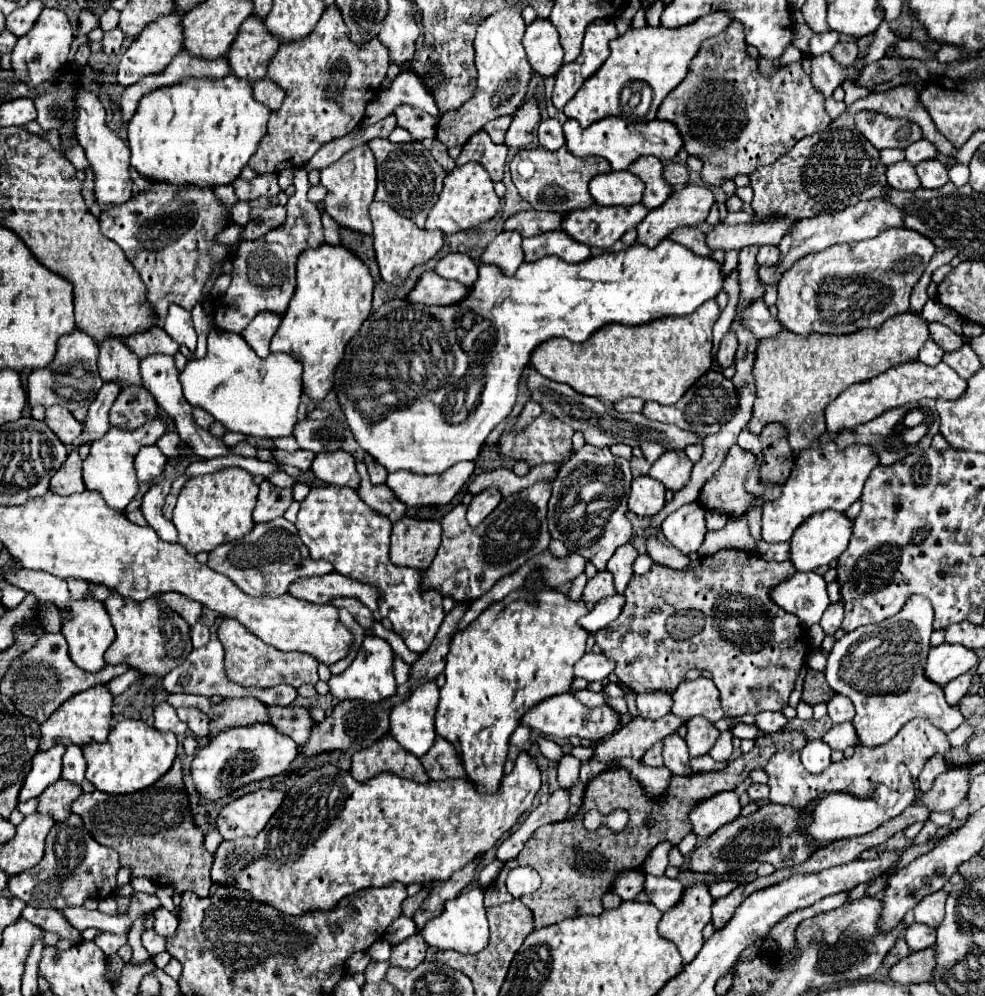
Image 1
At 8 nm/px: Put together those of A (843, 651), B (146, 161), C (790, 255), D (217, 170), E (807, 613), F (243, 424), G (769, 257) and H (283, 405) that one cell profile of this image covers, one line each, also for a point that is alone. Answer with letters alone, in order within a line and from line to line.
A
B D
C
E
F H
G

